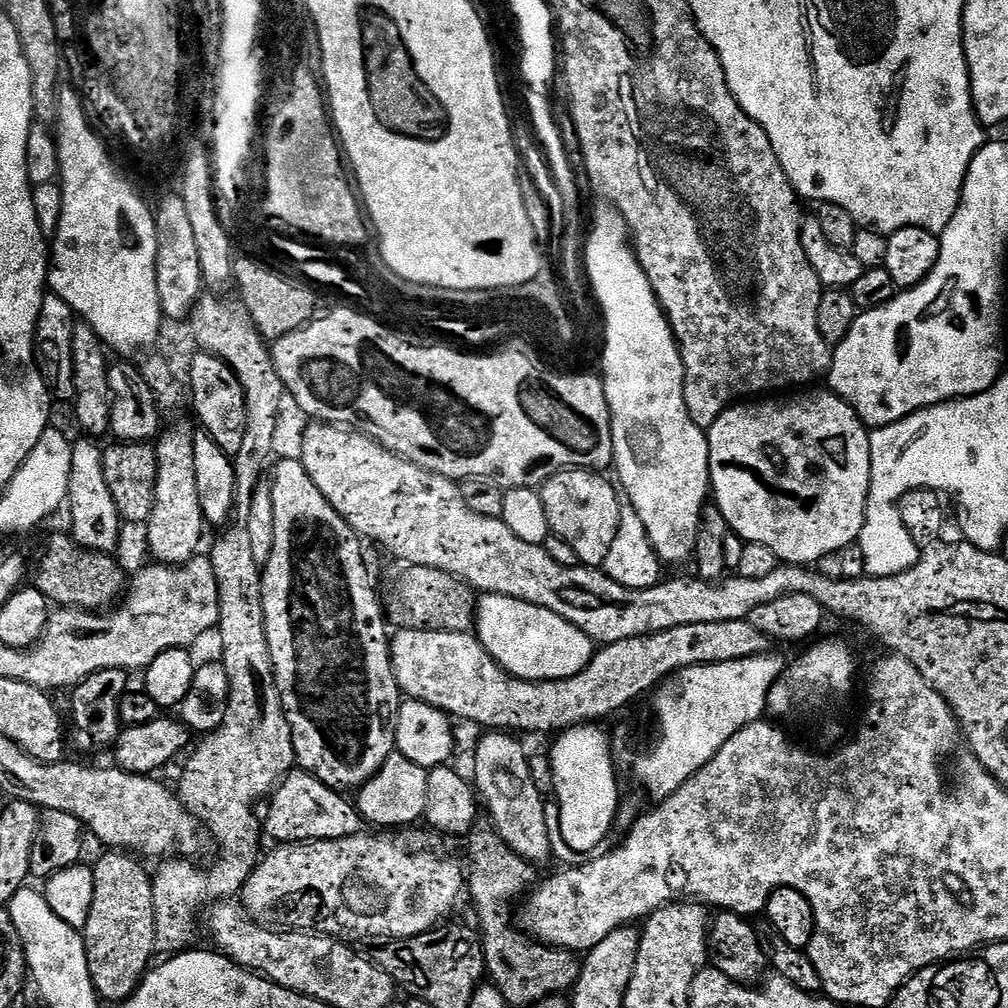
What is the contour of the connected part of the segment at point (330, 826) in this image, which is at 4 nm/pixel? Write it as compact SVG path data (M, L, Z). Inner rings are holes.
M293 770L280 782L279 788L267 801L268 813L263 813L262 828L280 844L310 840L337 840L359 836L365 831L366 821L355 803L337 789L323 784L309 772Z

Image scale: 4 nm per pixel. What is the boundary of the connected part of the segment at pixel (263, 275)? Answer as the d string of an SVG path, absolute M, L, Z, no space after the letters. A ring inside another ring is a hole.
M237 259L233 263L232 280L240 287L240 294L244 298L243 307L265 341L278 341L305 324L311 324L318 312L317 293L299 280L293 280L277 272L275 268L269 268L259 259L247 259Z

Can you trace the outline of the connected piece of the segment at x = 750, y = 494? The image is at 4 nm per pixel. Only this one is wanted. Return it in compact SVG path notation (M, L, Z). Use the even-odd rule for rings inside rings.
M800 390L795 394L784 394L781 400L776 398L760 398L755 402L737 402L731 408L727 408L707 429L708 434L708 479L710 492L714 497L714 504L720 509L722 517L728 523L729 529L749 544L761 544L770 546L774 550L777 561L784 564L798 564L812 566L828 555L843 553L843 548L848 548L860 539L860 531L864 525L864 515L868 505L868 491L870 490L870 478L872 477L872 463L870 462L870 442L868 441L869 429L858 418L858 414L849 406L841 396L831 390L824 392L808 392L812 390Z

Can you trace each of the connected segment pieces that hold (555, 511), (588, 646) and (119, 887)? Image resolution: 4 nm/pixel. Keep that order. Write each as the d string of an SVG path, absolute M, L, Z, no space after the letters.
M569 468L555 472L538 491L546 506L549 533L571 546L583 567L599 569L618 535L619 504L610 482L599 471Z
M502 594L479 597L474 632L504 671L522 680L569 679L587 667L594 653L594 641L554 610Z
M120 850L108 855L112 856L102 857L100 865L95 865L94 902L86 909L86 926L82 930L92 982L99 983L100 976L116 976L124 982L122 991L114 984L103 988L101 999L122 1004L136 992L156 952L156 911L151 875L139 864L141 861Z

